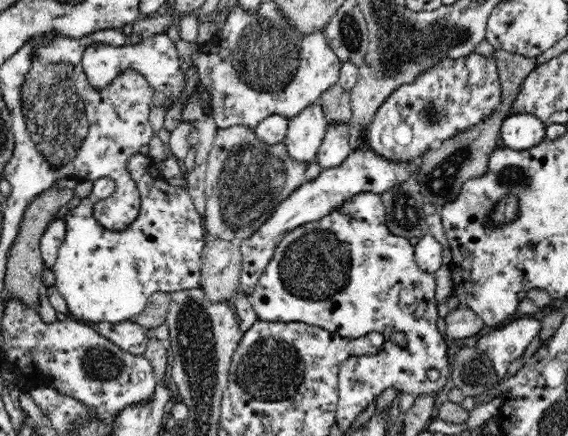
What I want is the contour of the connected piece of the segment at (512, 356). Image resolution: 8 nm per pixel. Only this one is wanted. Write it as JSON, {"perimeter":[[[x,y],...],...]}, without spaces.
{"perimeter":[[[514,316],[476,341],[476,350],[484,354],[502,379],[509,365],[520,358],[528,345],[541,331],[541,321],[530,317]]]}

